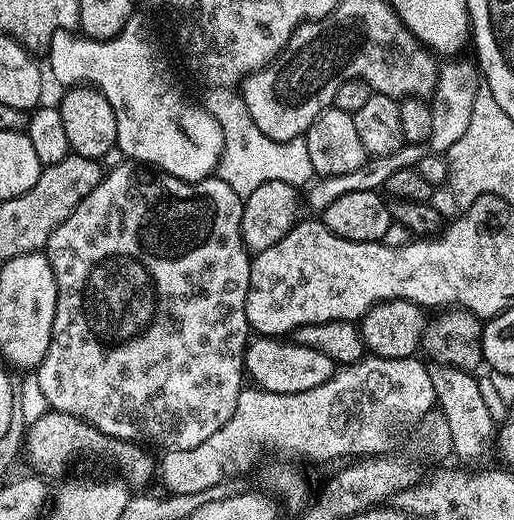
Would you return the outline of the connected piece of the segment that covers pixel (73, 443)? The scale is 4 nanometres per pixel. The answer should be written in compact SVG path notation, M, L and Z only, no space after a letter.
M49 410L42 418L29 424L26 433L26 451L35 465L37 472L44 475L48 473L60 473L67 469L68 461L78 458L84 453L102 453L114 459L117 465L128 475L127 480L131 486L142 489L151 477L156 473L156 461L145 451L141 444L136 444L130 440L114 439L103 434L95 427L74 418L70 414L62 411Z

